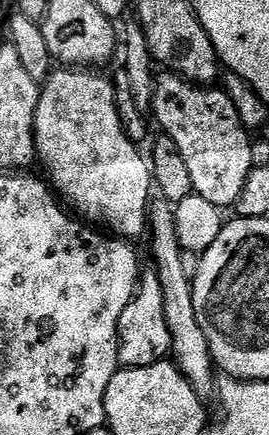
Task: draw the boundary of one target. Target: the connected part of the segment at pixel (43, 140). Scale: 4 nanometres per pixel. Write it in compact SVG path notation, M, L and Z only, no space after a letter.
M93 69L61 70L65 71L54 70L45 80L33 118L33 136L37 142L40 162L45 162L50 175L48 178L56 194L74 212L85 211L84 218L90 224L126 241L137 241L137 238L147 231L148 206L151 202L149 167L145 164L144 157L137 152L140 151L138 144L132 143L123 129L117 112L113 84L108 78L96 75L93 72L96 70Z

